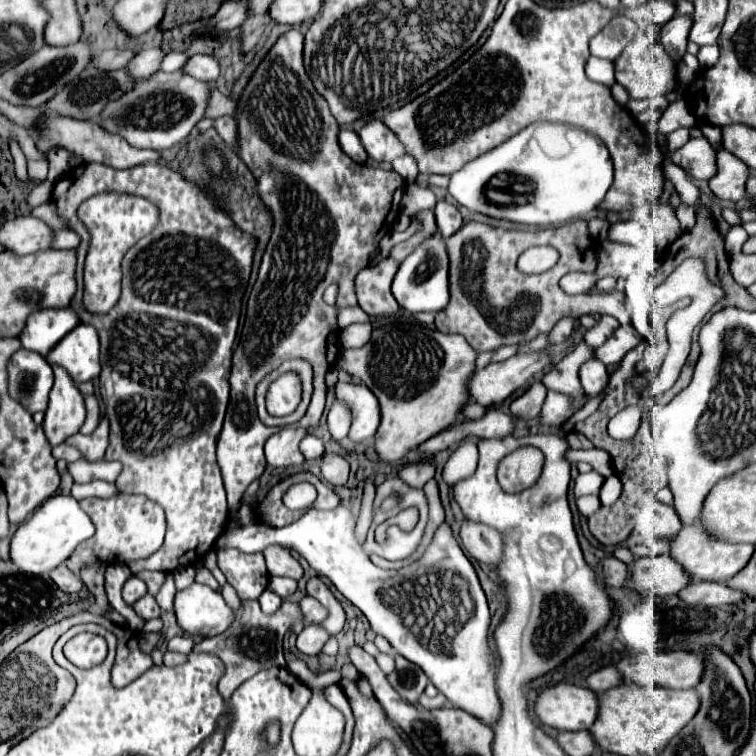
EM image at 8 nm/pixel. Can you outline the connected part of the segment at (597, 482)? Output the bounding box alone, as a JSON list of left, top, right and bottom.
[575,471,603,497]

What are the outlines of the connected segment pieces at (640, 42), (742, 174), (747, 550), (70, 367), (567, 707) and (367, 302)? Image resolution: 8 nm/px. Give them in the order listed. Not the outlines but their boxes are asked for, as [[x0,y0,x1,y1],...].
[[615,27,677,125],[709,149,751,201],[671,525,755,583],[45,325,101,383],[535,683,599,731],[355,257,399,315]]

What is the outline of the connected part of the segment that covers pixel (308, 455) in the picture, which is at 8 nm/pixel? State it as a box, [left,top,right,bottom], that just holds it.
[301,433,323,459]

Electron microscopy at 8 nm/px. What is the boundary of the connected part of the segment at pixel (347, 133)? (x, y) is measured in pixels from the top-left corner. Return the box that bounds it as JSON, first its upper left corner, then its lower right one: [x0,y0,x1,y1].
[337,127,367,163]

